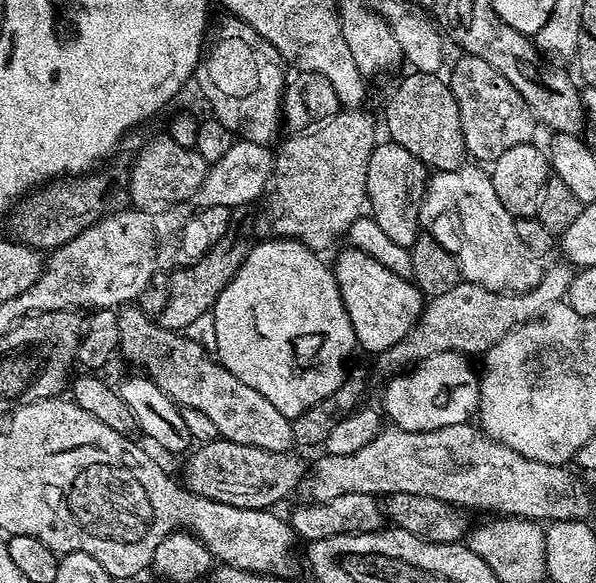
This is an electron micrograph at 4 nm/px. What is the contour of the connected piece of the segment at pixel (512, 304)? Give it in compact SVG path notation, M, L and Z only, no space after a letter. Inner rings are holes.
M568 263L544 266L541 282L526 293L496 293L482 285L461 280L451 291L435 295L424 302L421 318L411 331L391 347L376 354L375 361L385 375L392 375L408 370L418 361L443 351L455 351L466 355L484 355L503 335L518 329L523 323L535 319L547 307L558 304L568 294L573 278L574 266Z

